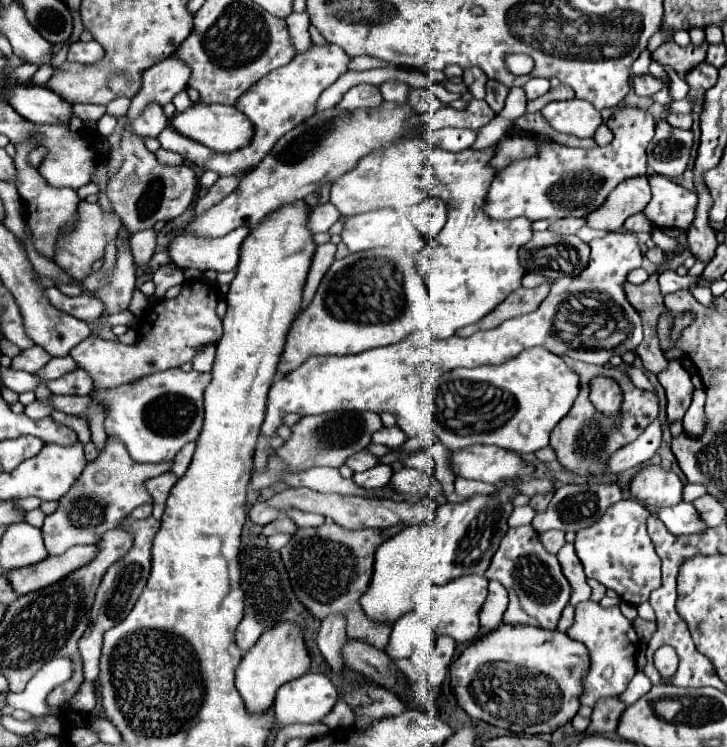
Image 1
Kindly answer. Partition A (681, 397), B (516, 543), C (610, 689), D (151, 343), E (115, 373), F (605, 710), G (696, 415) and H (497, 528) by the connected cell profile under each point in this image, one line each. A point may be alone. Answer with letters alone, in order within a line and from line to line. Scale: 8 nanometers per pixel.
A
B
C
D E
F
G
H

